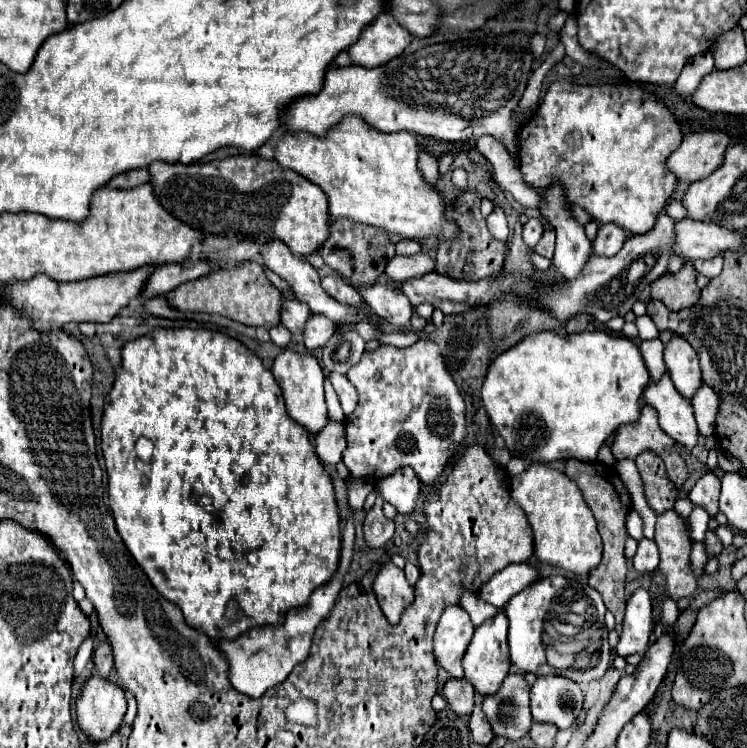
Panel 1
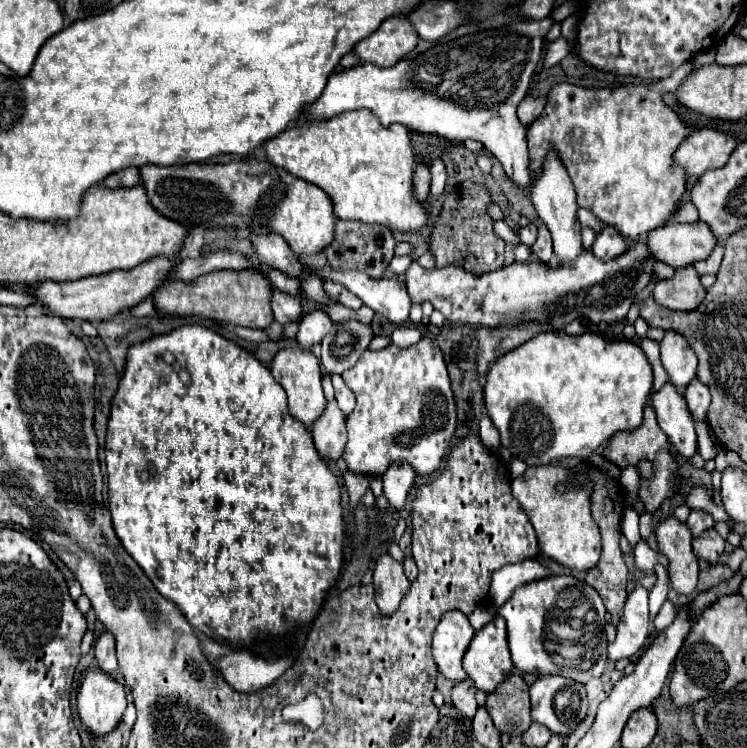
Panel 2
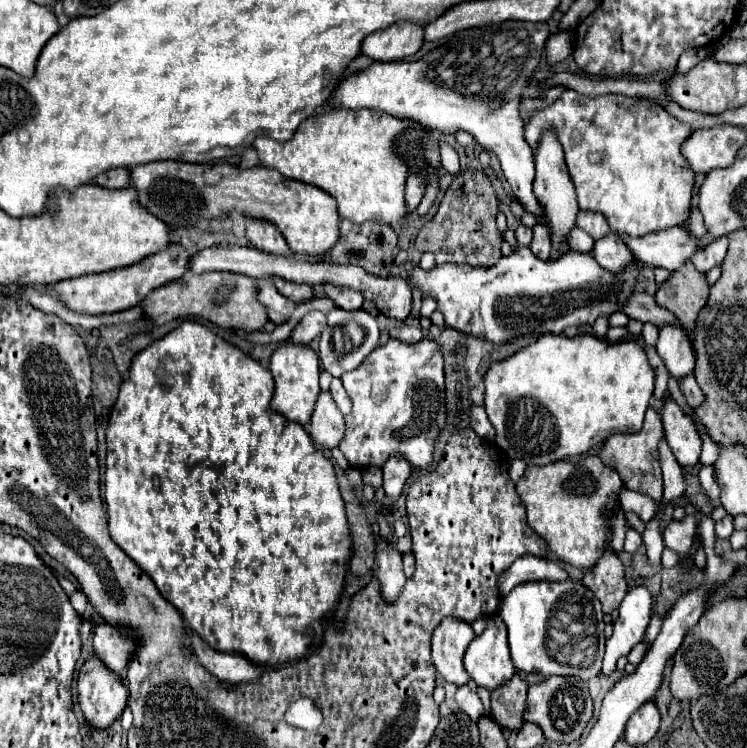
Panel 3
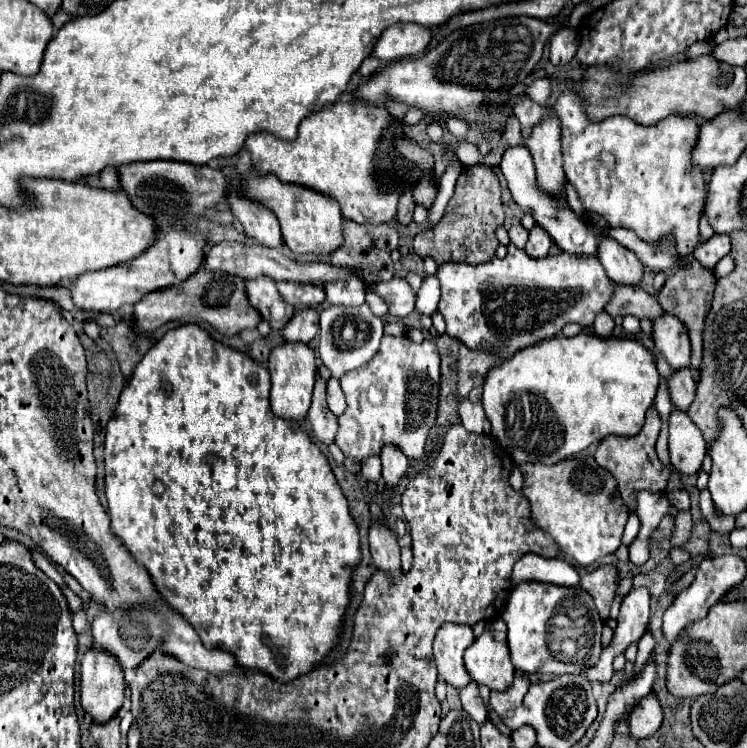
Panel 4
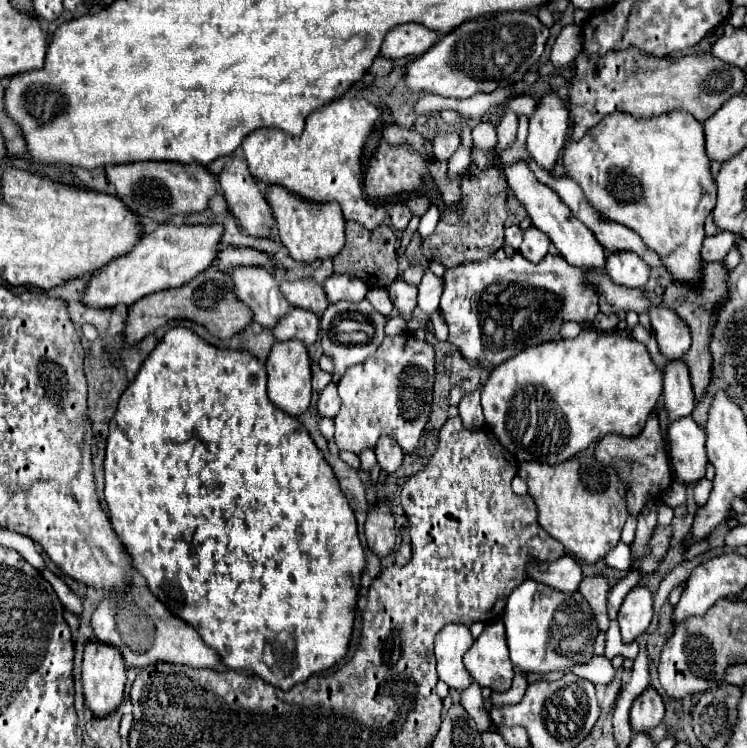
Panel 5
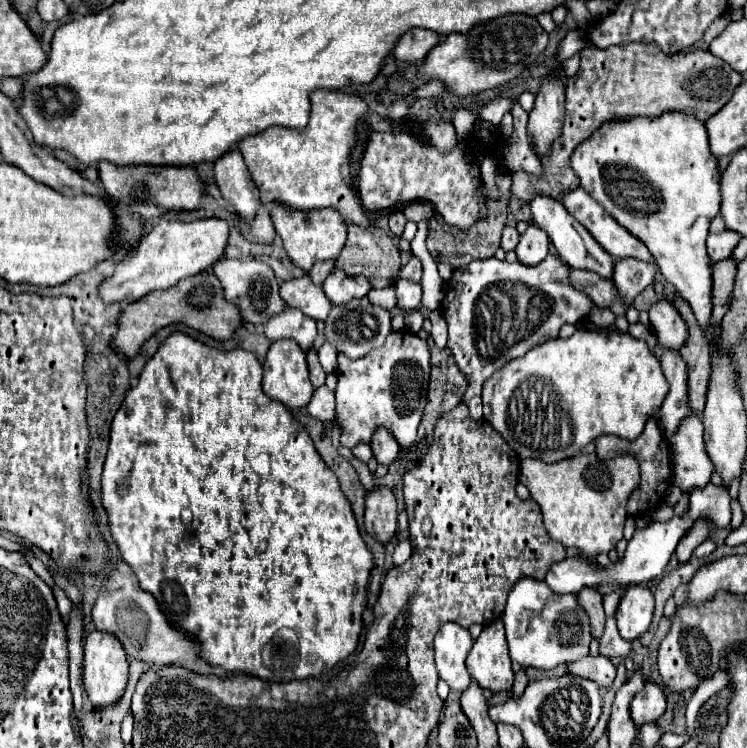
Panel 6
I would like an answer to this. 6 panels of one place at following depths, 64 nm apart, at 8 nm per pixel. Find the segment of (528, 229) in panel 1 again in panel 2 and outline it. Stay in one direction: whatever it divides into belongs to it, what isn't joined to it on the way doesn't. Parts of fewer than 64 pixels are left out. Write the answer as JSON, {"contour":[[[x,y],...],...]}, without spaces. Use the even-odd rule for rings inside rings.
{"contour":[[[528,224],[528,226],[524,226],[524,228],[520,228],[520,242],[522,244],[526,244],[526,246],[532,246],[534,244],[534,240],[536,240],[536,224]]]}

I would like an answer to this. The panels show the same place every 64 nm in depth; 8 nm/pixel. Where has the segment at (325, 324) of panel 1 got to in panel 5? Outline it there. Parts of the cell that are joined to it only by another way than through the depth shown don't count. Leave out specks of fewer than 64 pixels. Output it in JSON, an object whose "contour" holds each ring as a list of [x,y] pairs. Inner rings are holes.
{"contour":[[[292,308],[284,318],[278,320],[278,324],[272,328],[272,334],[276,340],[300,340],[304,346],[310,346],[318,338],[318,316],[308,310]]]}

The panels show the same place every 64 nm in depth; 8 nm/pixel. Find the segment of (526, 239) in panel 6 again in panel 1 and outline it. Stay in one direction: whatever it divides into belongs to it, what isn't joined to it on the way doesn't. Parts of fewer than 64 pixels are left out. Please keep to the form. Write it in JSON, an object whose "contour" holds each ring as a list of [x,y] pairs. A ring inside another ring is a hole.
{"contour":[[[546,228],[544,234],[542,234],[542,238],[540,238],[540,242],[536,244],[534,250],[536,250],[538,254],[546,256],[546,258],[552,258],[552,254],[554,254],[554,238],[556,238],[556,236],[552,236],[552,230]]]}

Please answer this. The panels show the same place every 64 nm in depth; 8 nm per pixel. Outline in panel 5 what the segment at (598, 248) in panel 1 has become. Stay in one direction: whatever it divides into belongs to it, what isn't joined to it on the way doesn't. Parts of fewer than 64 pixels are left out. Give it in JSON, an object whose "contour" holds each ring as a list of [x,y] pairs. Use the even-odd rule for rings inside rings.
{"contour":[[[616,252],[608,254],[606,274],[626,288],[644,288],[644,284],[650,278],[650,268],[640,260],[638,256],[632,256],[632,252]]]}

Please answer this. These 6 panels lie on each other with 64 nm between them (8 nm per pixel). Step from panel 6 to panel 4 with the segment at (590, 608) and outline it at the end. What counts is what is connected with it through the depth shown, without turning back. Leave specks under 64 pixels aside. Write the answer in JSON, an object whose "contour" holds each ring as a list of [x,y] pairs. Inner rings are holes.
{"contour":[[[600,566],[580,578],[580,588],[584,588],[594,598],[596,610],[606,624],[608,610],[618,588],[618,572],[612,566]]]}

